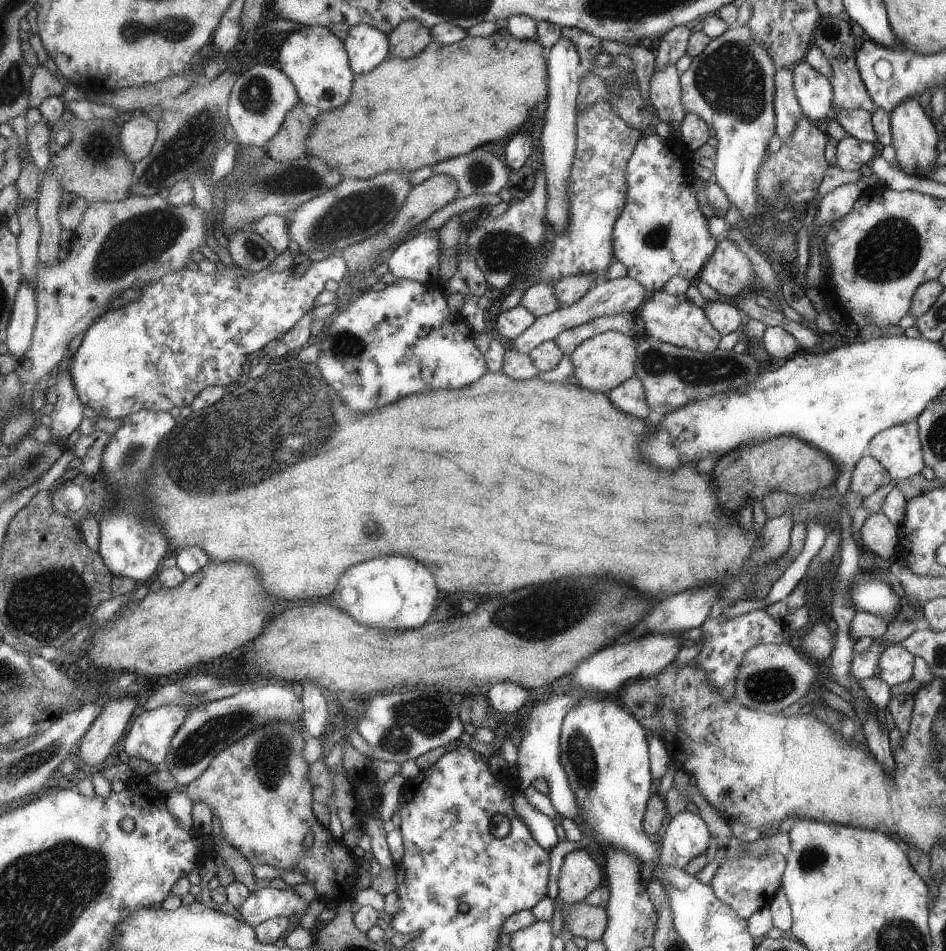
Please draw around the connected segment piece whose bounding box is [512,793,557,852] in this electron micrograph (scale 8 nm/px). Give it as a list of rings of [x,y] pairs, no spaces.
[[[516,793],[512,806],[516,811],[516,814],[526,823],[526,826],[532,832],[534,840],[546,850],[550,852],[554,850],[557,842],[555,833],[556,822],[538,811],[530,802],[526,799],[524,793]]]

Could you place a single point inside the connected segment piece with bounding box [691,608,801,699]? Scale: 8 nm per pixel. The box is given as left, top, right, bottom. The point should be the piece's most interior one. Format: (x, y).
(726, 642)

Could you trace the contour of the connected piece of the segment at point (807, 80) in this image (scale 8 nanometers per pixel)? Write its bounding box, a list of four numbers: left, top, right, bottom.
[793,61,833,120]

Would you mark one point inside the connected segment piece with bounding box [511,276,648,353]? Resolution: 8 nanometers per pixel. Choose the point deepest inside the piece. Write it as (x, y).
(613, 296)

